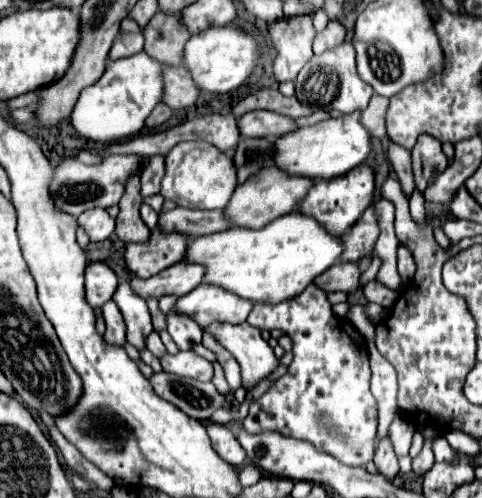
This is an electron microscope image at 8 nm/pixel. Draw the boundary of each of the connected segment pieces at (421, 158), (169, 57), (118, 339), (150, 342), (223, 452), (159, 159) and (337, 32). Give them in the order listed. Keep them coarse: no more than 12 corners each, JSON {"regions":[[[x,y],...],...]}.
{"regions":[[[420,136],[412,148],[416,188],[424,192],[448,162],[440,142]],[[158,12],[144,28],[144,50],[178,66],[190,30],[182,14]],[[112,300],[102,306],[106,342],[122,346],[126,326]],[[156,332],[146,338],[146,346],[158,358],[166,352]],[[222,424],[206,426],[212,448],[232,466],[246,462],[244,448]],[[164,156],[148,158],[140,176],[142,196],[160,192]],[[328,22],[314,38],[314,54],[324,54],[344,42],[346,28]]]}

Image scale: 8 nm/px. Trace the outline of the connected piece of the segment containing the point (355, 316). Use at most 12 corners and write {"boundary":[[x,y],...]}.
{"boundary":[[362,304],[350,306],[346,318],[375,342],[375,327],[364,316]]}

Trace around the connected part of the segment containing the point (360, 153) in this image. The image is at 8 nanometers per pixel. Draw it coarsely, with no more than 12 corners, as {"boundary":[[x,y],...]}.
{"boundary":[[362,110],[278,138],[274,164],[336,178],[368,160]]}

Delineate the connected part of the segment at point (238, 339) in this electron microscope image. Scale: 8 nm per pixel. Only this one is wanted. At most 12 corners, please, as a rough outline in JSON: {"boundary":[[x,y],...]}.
{"boundary":[[214,322],[212,334],[240,364],[244,386],[278,368],[252,324]]}

